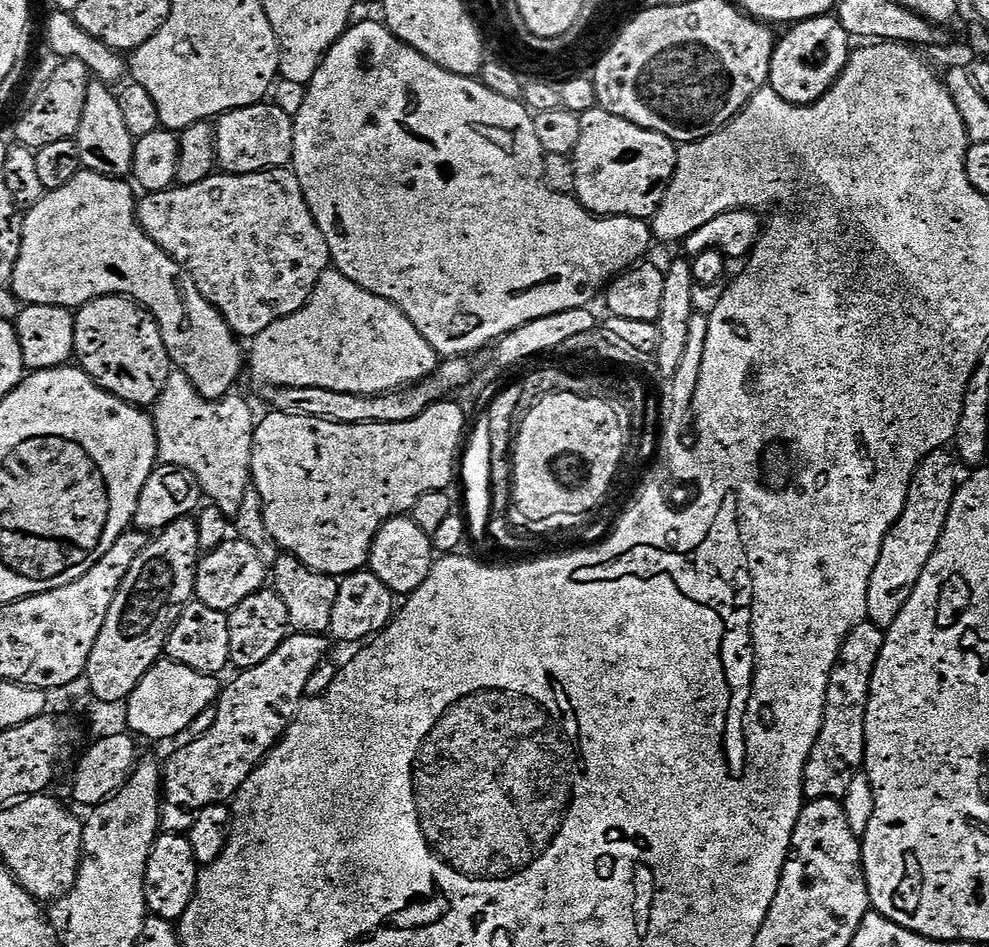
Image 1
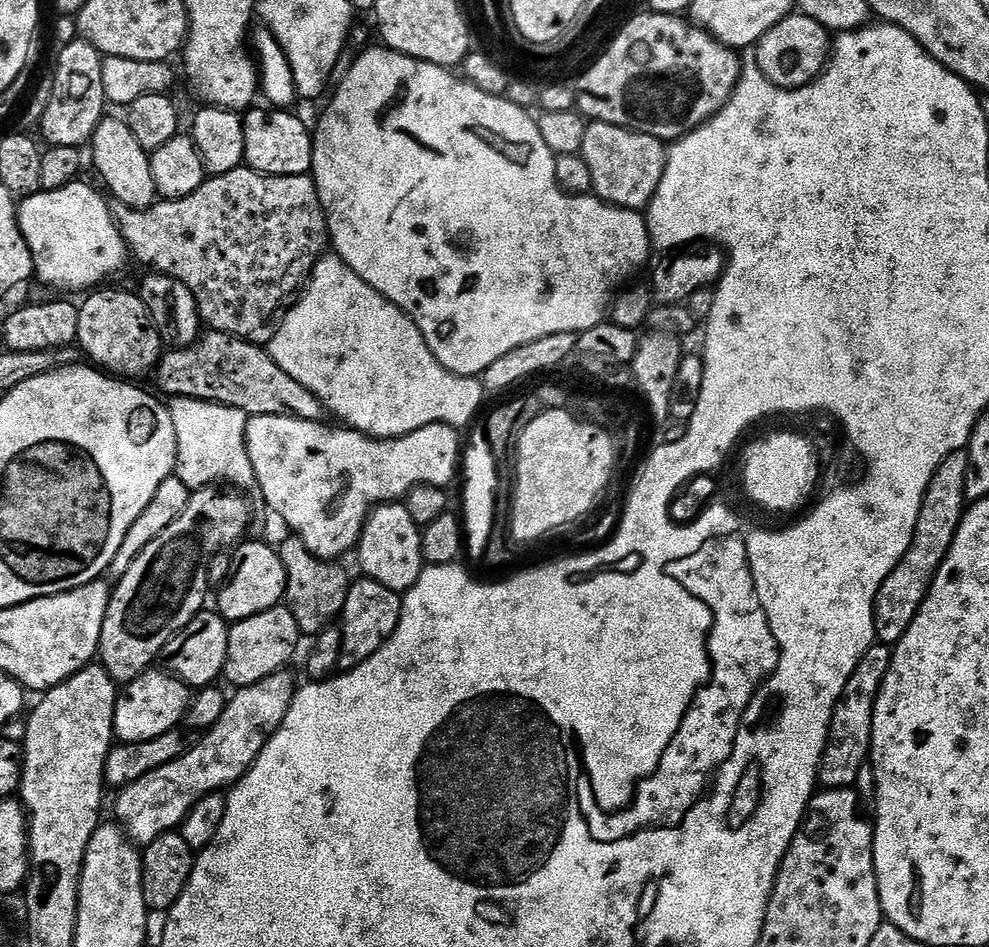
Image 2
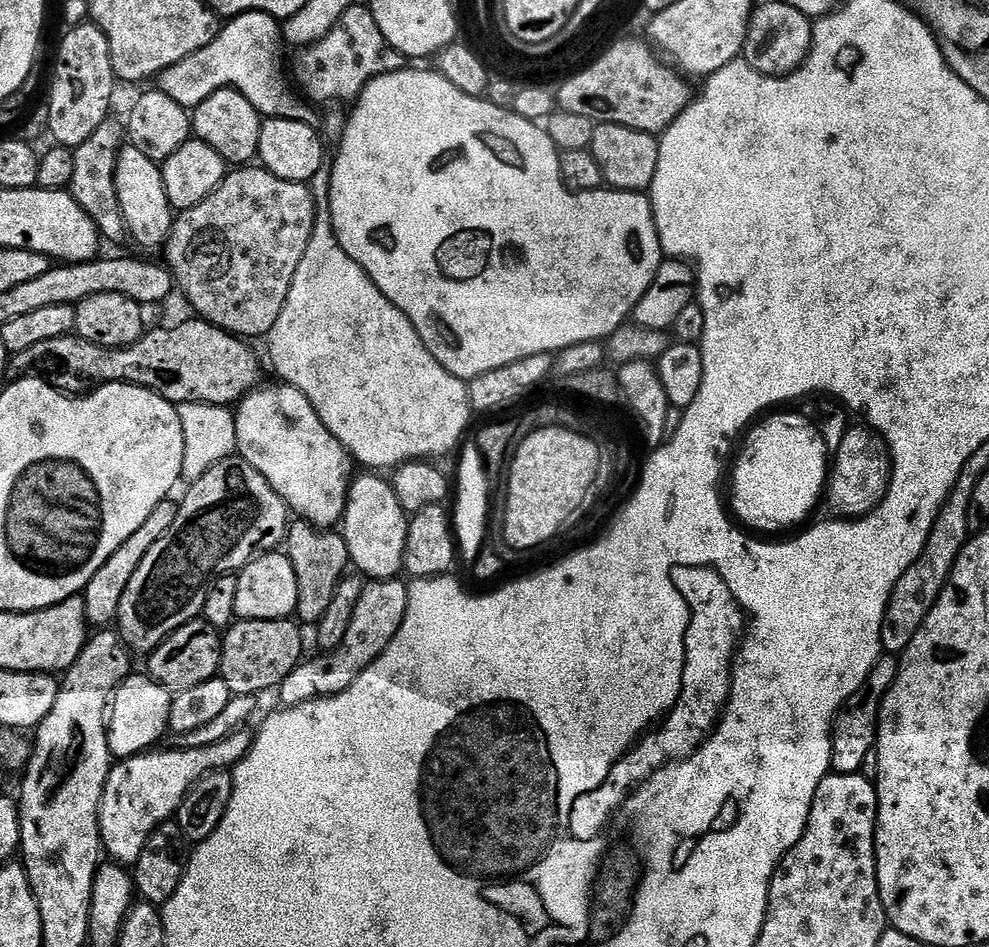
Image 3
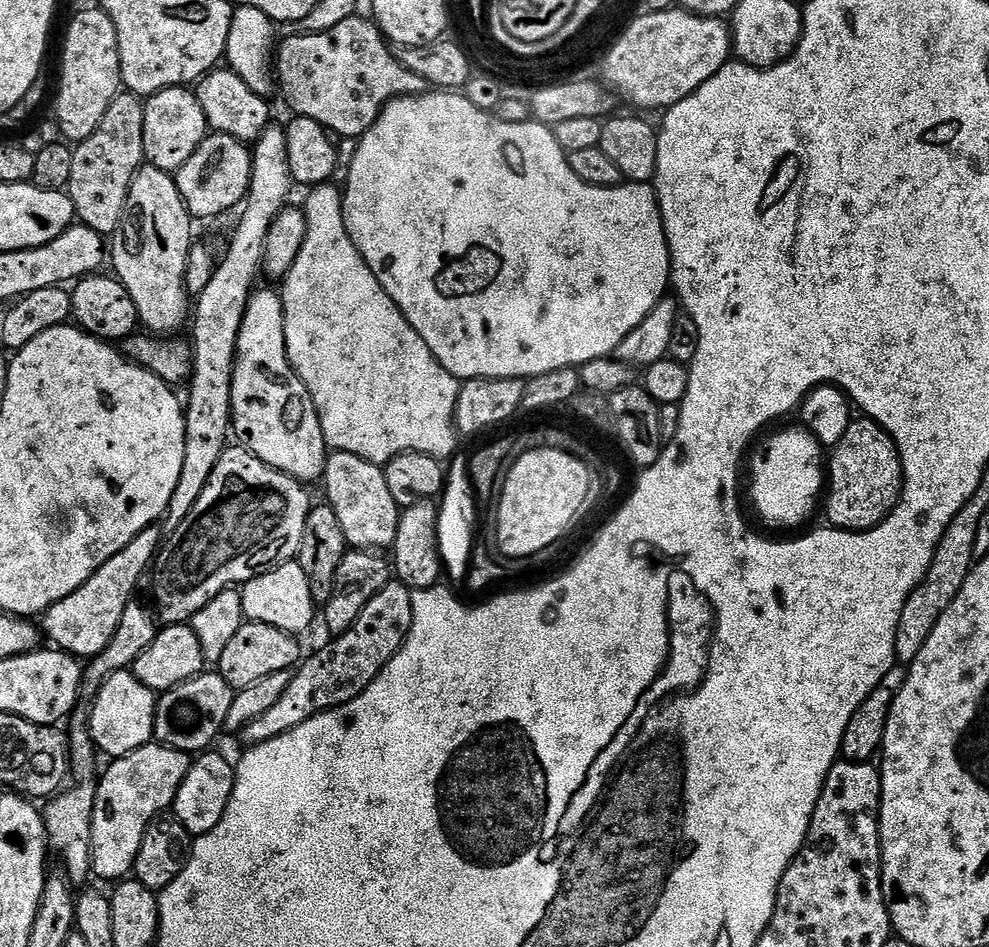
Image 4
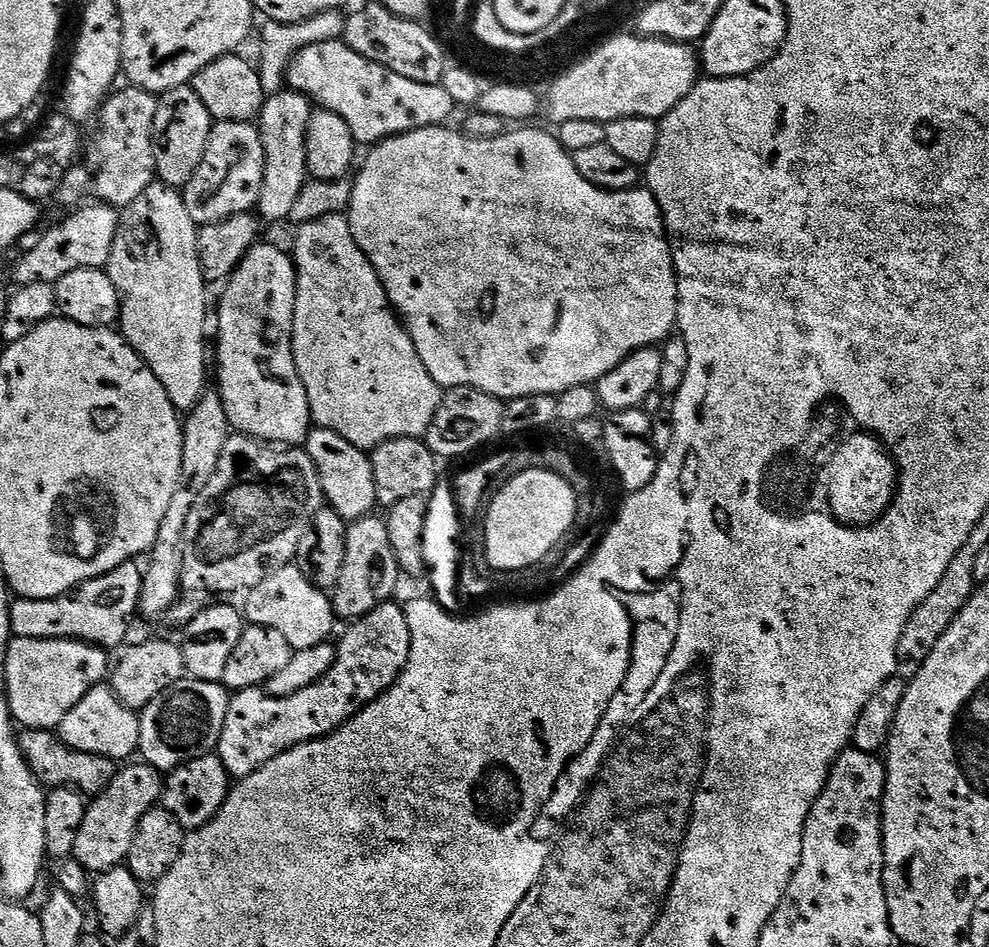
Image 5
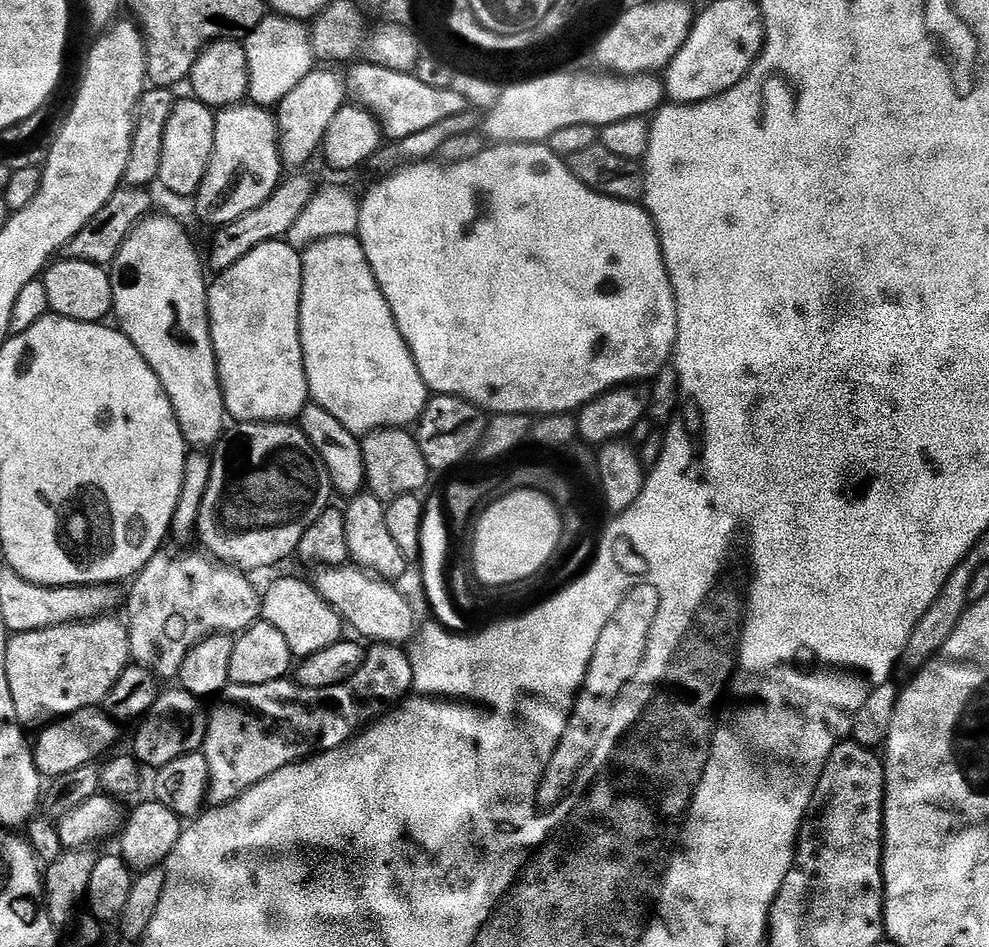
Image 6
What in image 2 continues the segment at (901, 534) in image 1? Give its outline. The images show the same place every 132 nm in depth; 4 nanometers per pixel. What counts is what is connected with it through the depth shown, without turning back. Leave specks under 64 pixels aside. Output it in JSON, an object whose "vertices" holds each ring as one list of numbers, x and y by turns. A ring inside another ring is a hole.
{"vertices":[[961,450,952,452,942,466,934,474,934,478,922,504,922,514,918,516,918,526,912,539,910,550,894,566,890,578,882,582,882,590,878,590,876,599,876,639,881,644,895,646,904,637,906,630,914,622,950,546,954,542,954,534,958,534,958,526,966,511,964,499,964,479,968,473,968,454]]}

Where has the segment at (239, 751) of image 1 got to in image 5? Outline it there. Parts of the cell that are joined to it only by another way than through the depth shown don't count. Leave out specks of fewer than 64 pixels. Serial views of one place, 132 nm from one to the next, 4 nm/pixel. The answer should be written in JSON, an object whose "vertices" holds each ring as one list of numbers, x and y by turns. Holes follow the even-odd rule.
{"vertices":[[143,762,131,764,124,766,129,768,121,767,107,788,87,805,84,821,78,830,74,858,83,868,87,868,89,873,108,872,123,865,128,858,130,842,134,842,138,822,142,822,149,810,161,803,161,773]]}

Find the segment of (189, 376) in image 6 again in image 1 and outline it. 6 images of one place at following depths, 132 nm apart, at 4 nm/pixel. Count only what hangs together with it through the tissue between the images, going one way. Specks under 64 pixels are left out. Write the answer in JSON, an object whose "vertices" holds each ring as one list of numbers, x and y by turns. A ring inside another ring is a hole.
{"vertices":[[93,82,86,90,86,110,82,110,82,126,76,131,74,139,87,171,117,178,131,177,136,141,130,130,126,130,120,97,109,85]]}

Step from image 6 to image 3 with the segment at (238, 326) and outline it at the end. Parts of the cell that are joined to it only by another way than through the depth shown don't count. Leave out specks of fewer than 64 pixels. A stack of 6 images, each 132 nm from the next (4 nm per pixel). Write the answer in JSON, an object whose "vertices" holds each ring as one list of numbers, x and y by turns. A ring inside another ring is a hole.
{"vertices":[[287,382,275,383,257,386,239,401,235,409,239,459,250,462,254,470,262,473,266,482,274,486,276,493,288,503,289,509,299,519,309,520,315,528,331,529,341,523,344,508,348,505,348,487,354,479,354,461,342,446,342,442,338,442,338,438,334,438,334,434,326,430,322,418,318,418,306,394,302,394]]}

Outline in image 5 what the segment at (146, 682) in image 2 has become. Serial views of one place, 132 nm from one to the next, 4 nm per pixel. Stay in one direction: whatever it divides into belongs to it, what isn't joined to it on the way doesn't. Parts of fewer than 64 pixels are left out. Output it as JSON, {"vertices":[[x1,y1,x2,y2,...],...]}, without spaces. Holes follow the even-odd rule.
{"vertices":[[97,686,85,694,82,702,70,710,70,714,66,714,59,726,58,736,73,752,89,752,108,760,124,762,137,755,140,746,140,717,117,698,111,687]]}

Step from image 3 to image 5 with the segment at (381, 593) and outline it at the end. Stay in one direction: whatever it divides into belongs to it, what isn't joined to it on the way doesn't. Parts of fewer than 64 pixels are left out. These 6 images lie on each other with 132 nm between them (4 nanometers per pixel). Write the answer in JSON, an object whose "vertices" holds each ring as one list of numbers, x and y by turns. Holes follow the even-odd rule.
{"vertices":[[385,602,347,625,348,633,336,644,334,666,318,682,286,698,269,696,263,687,245,688,228,701,226,723,215,755,226,766,229,777,254,774,266,762,286,750,329,736,335,728,374,702,398,679,410,658,410,626,401,605]]}

